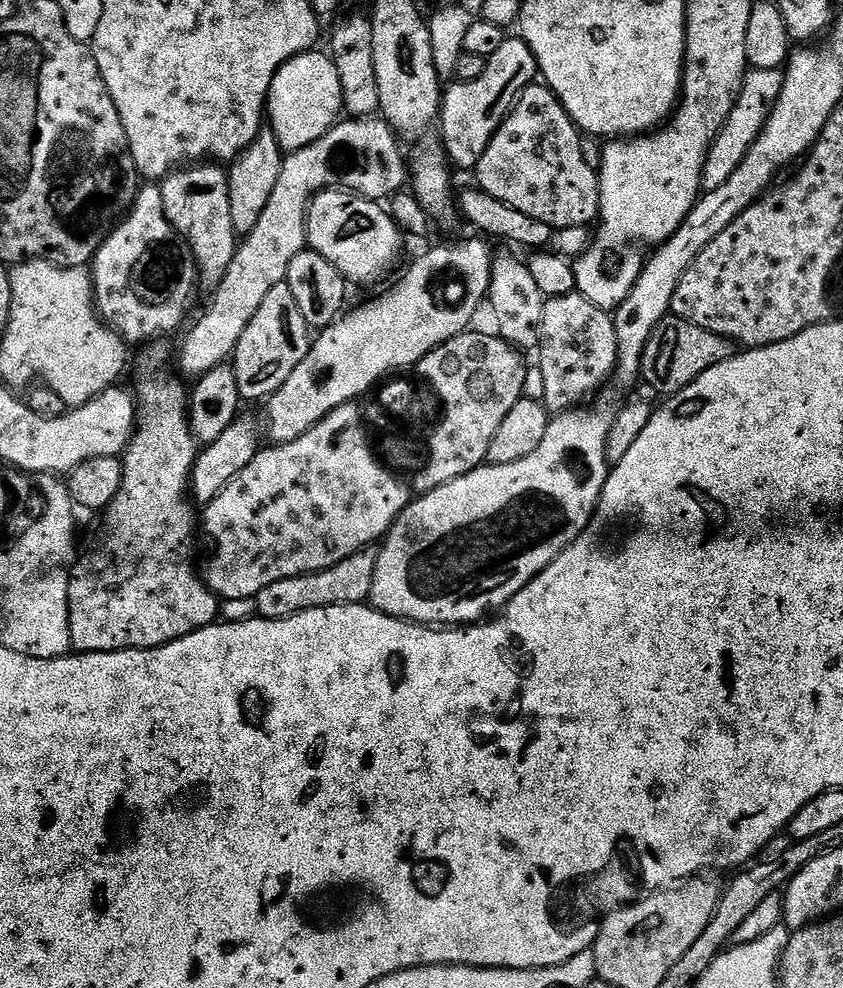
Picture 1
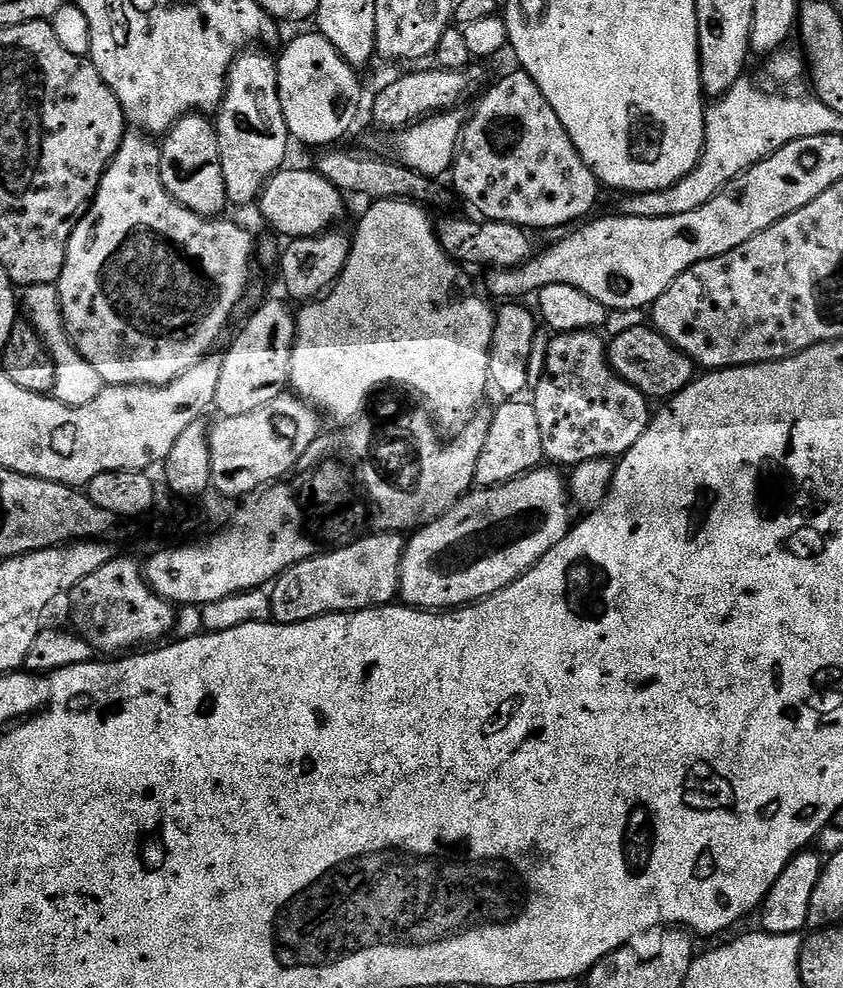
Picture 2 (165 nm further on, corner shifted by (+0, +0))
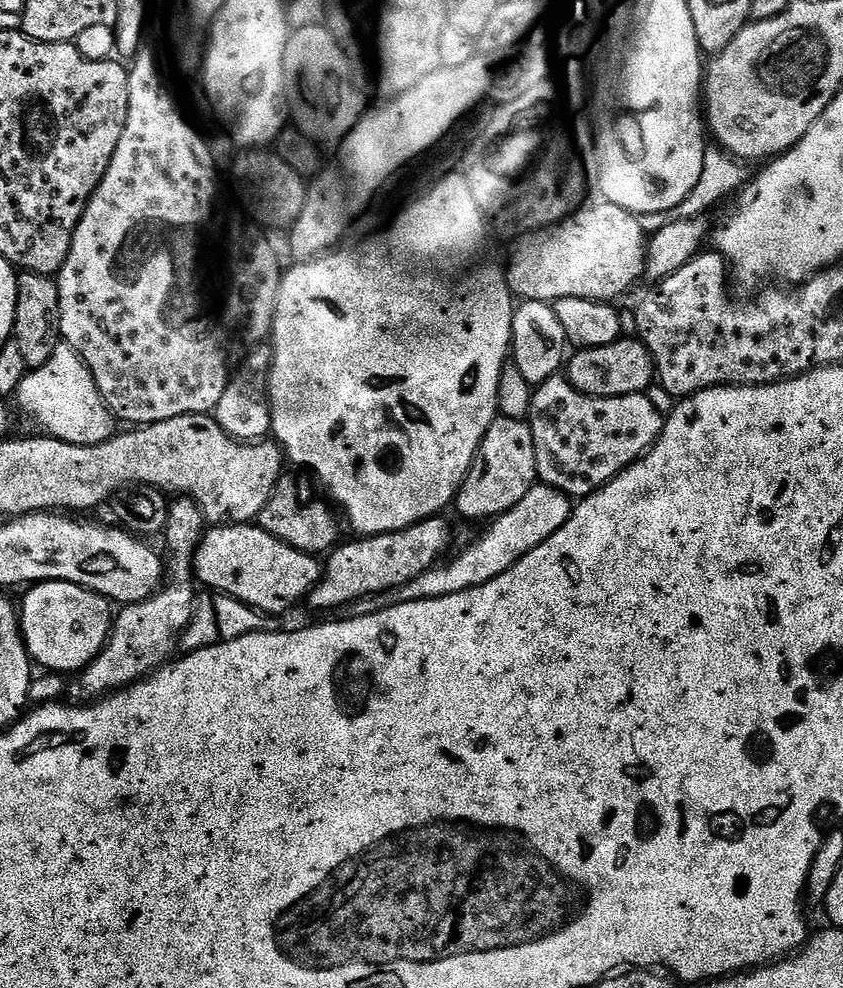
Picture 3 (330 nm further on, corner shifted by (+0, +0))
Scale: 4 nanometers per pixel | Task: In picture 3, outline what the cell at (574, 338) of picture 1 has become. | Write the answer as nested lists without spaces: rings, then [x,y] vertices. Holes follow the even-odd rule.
[[[553,374],[532,393],[530,423],[539,483],[573,498],[594,494],[656,445],[665,417],[656,413],[651,395],[587,396],[560,374]]]

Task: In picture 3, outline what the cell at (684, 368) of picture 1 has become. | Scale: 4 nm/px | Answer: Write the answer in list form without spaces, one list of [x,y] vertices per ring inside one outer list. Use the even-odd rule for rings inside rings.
[[[621,338],[610,346],[581,348],[573,353],[566,364],[566,378],[587,396],[629,396],[635,392],[644,394],[657,379],[656,364],[652,361],[650,350],[639,338]]]

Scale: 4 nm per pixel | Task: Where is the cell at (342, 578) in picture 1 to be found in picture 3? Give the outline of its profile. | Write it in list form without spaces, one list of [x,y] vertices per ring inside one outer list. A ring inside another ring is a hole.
[[[443,515],[432,516],[428,520],[423,520],[421,524],[410,526],[406,530],[398,530],[381,536],[356,538],[353,539],[353,544],[344,542],[333,548],[327,557],[328,564],[326,560],[323,565],[320,580],[312,587],[312,592],[308,595],[307,607],[317,608],[320,612],[332,612],[335,608],[346,607],[347,604],[355,606],[361,600],[383,597],[383,592],[395,593],[396,589],[406,586],[406,582],[418,578],[418,574],[433,567],[441,559],[439,556],[447,550],[448,543],[452,540],[452,528],[444,519]]]

